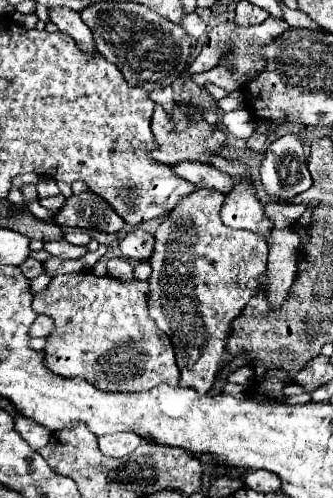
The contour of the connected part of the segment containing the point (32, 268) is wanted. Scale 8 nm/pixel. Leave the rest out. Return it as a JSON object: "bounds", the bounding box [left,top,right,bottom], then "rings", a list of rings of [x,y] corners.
{"bounds":[20,257,45,279],"rings":[[[29,257],[23,264],[21,264],[20,268],[23,274],[29,279],[45,273],[42,263],[32,257]]]}

